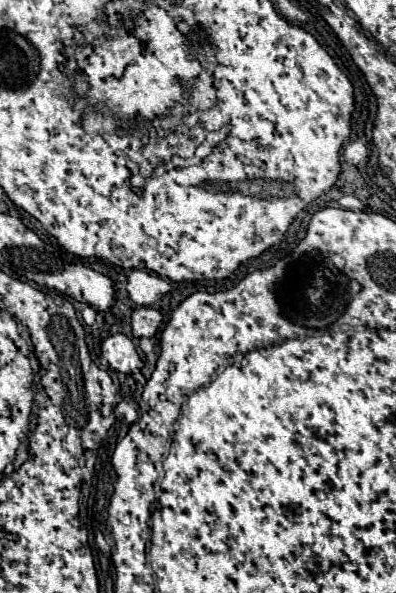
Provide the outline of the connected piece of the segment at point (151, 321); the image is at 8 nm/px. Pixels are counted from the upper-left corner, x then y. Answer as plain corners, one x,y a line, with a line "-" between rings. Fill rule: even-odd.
136,308
132,312
132,334
136,338
154,338
162,316
154,308

